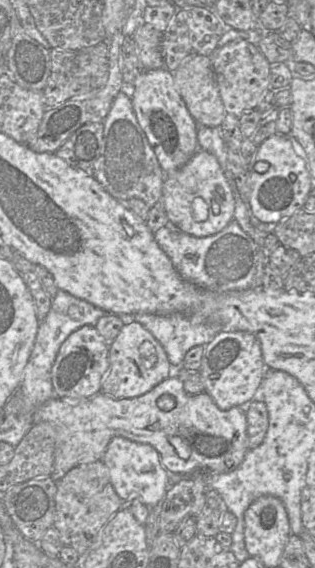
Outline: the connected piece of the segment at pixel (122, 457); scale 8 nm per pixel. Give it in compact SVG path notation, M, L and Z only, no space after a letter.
M115 436L108 443L101 460L107 466L110 481L123 501L130 494L136 494L144 504L151 508L164 499L171 485L170 473L161 465L159 453L149 444Z

